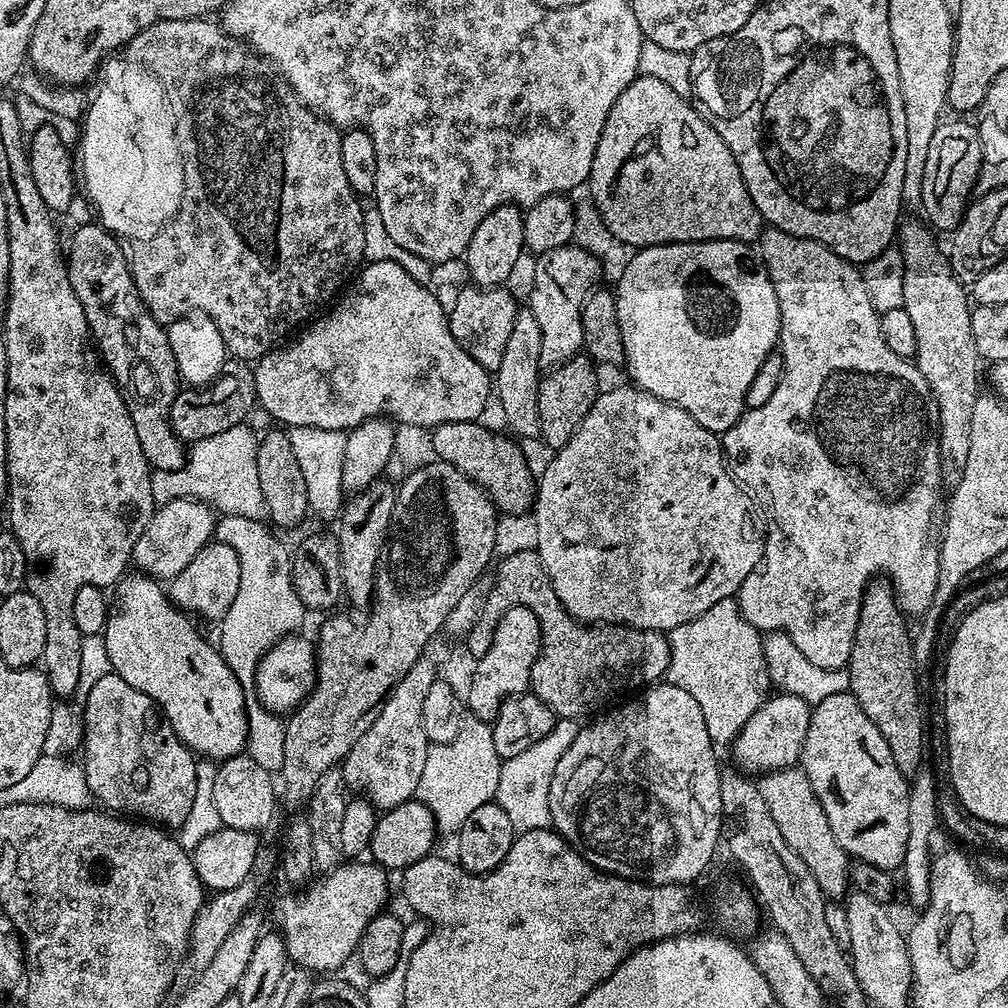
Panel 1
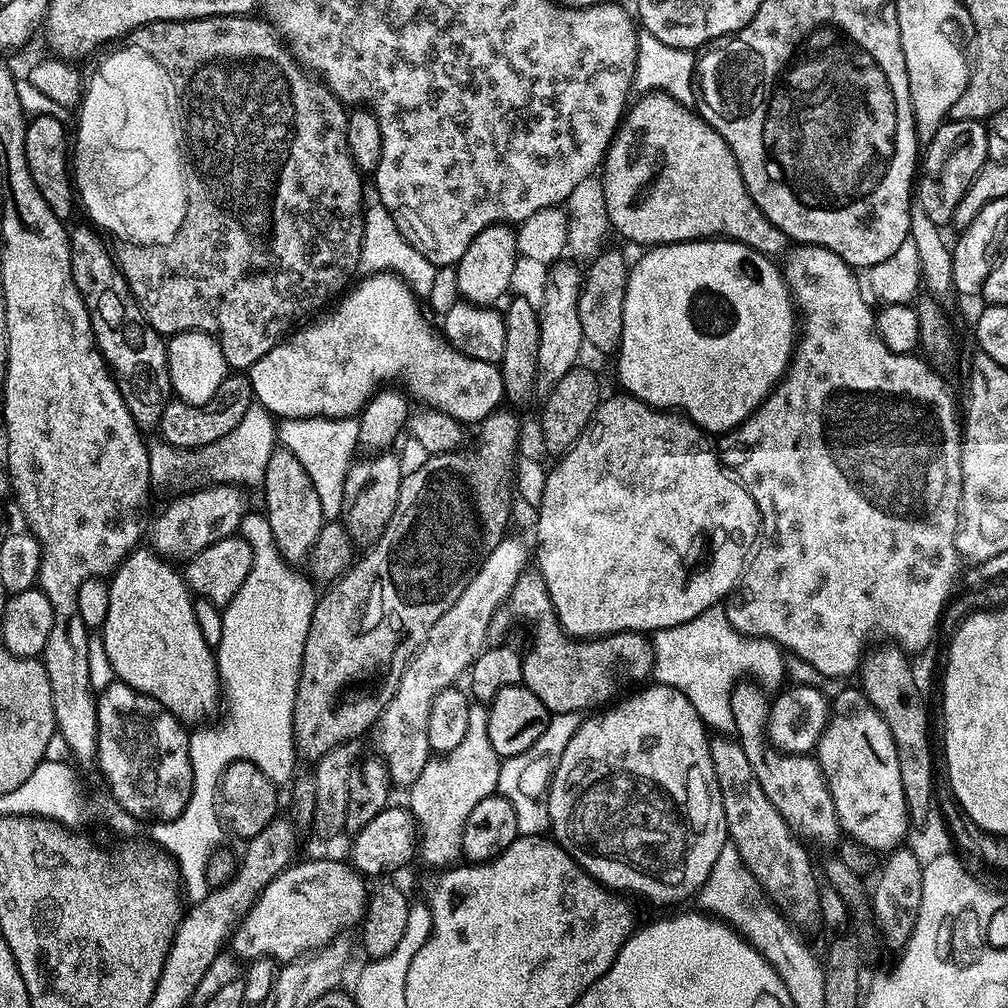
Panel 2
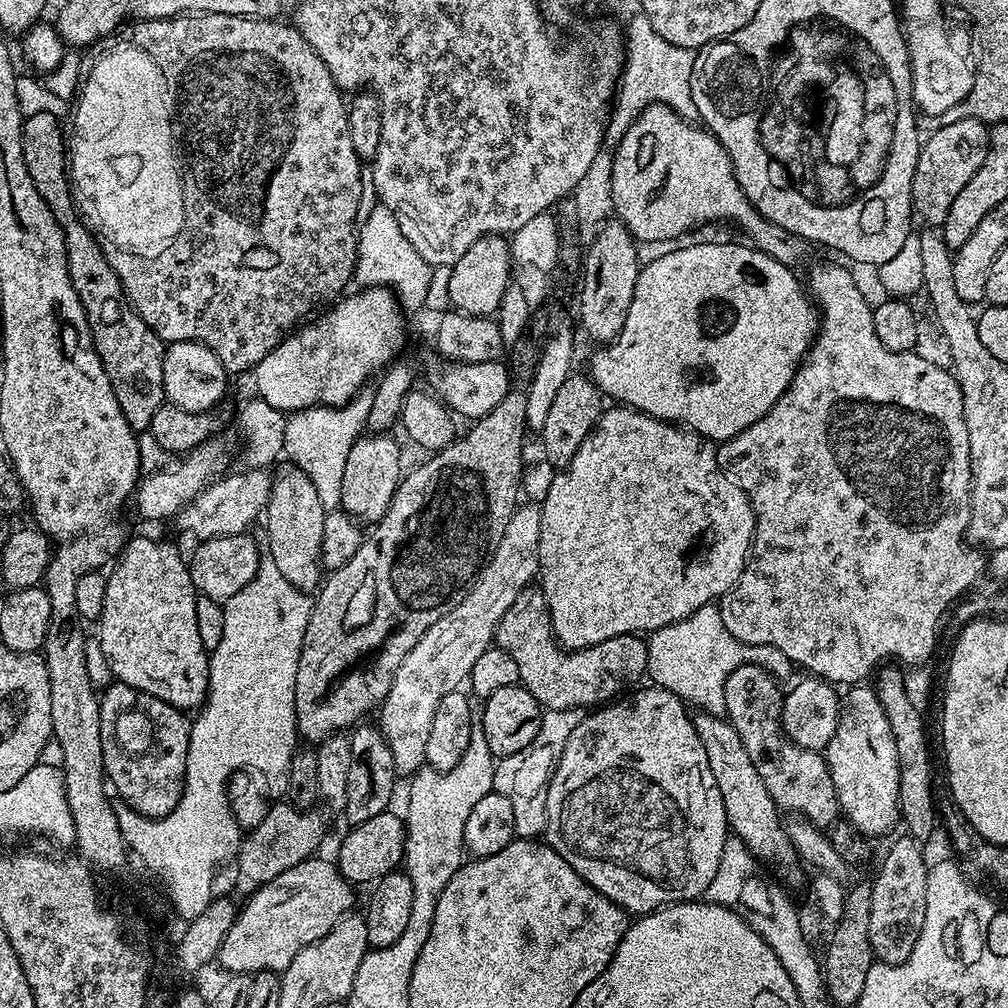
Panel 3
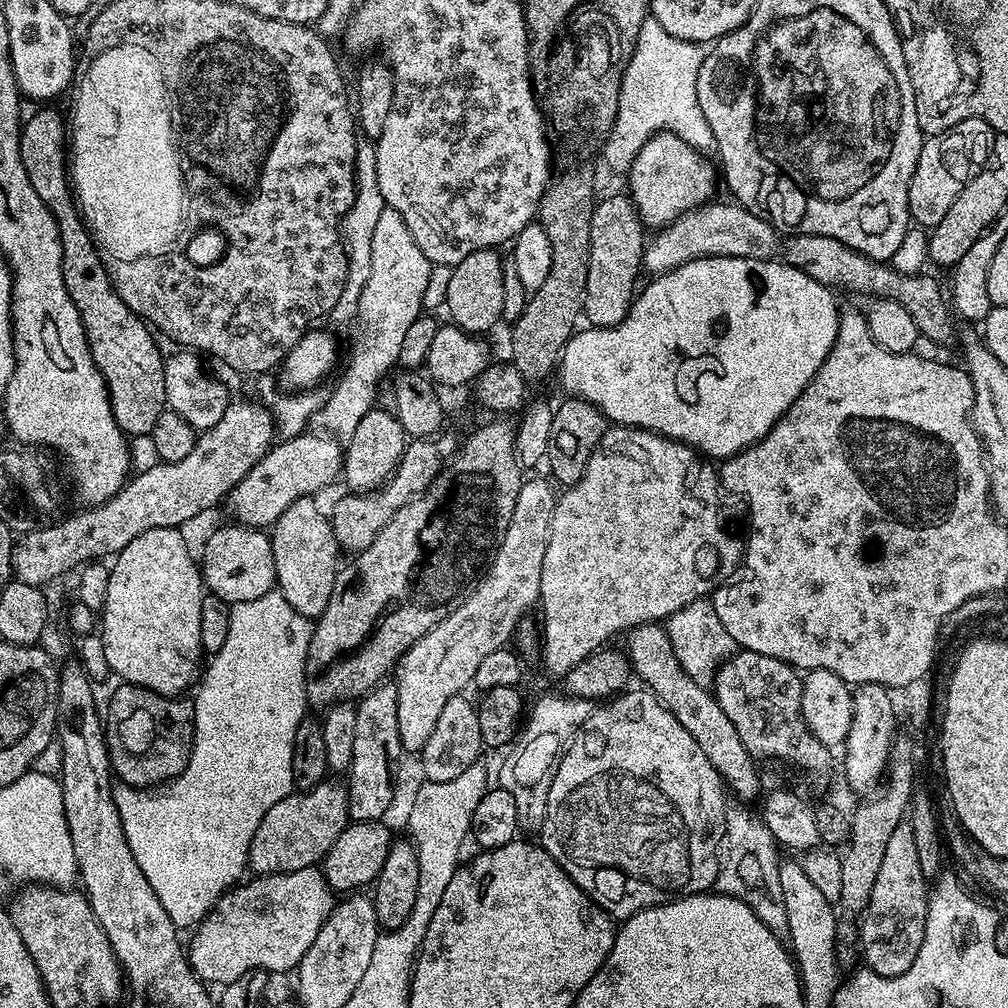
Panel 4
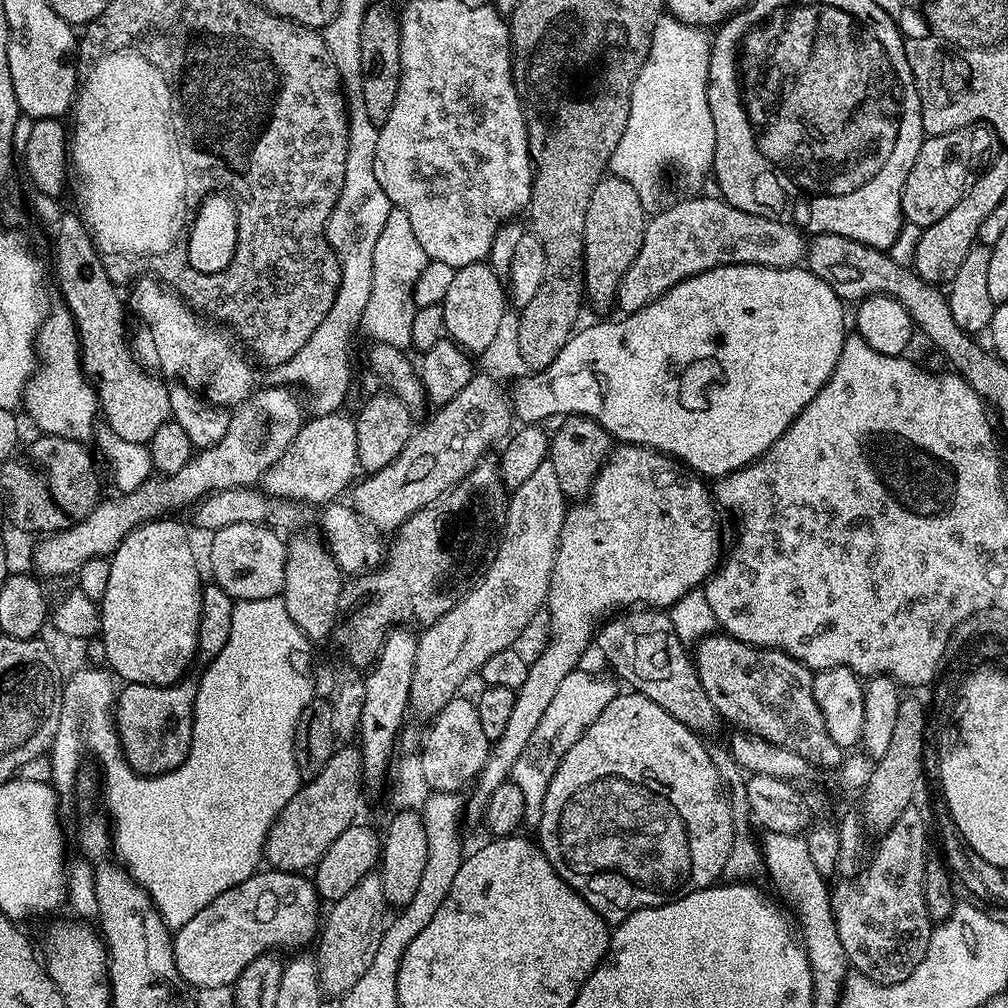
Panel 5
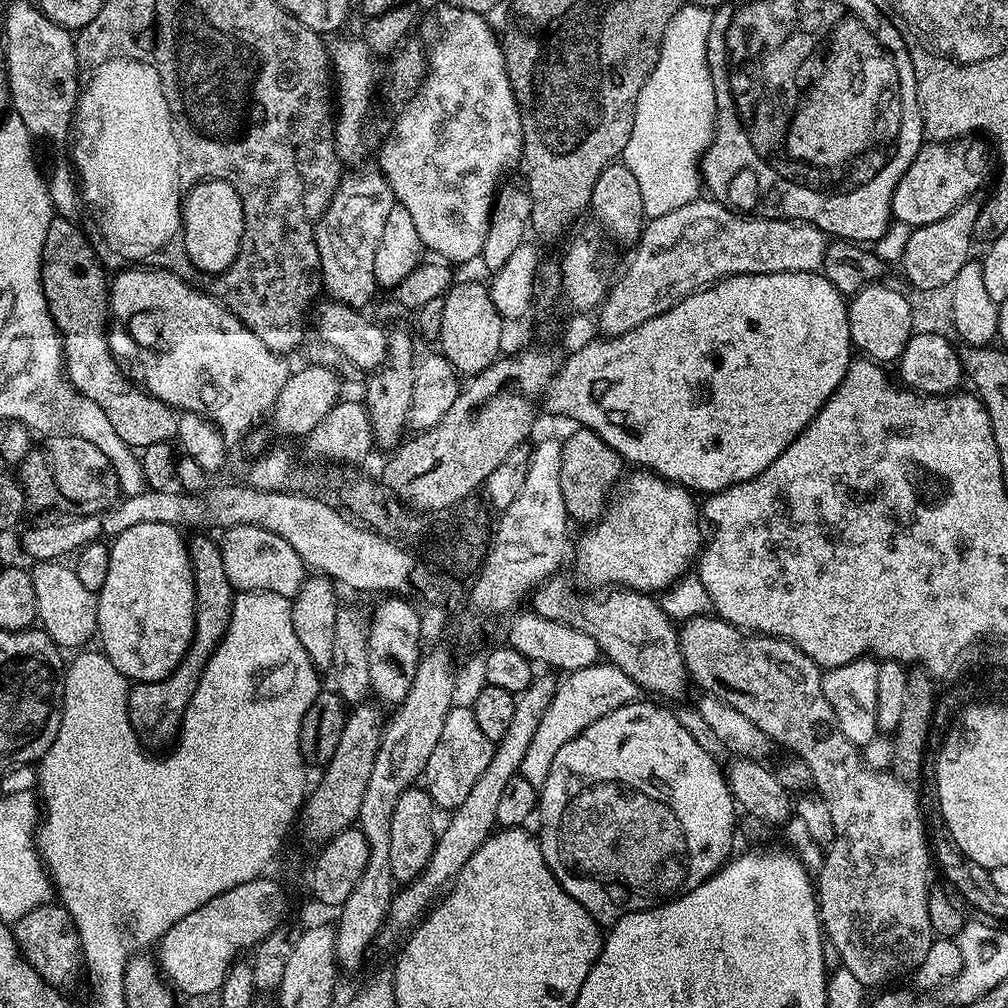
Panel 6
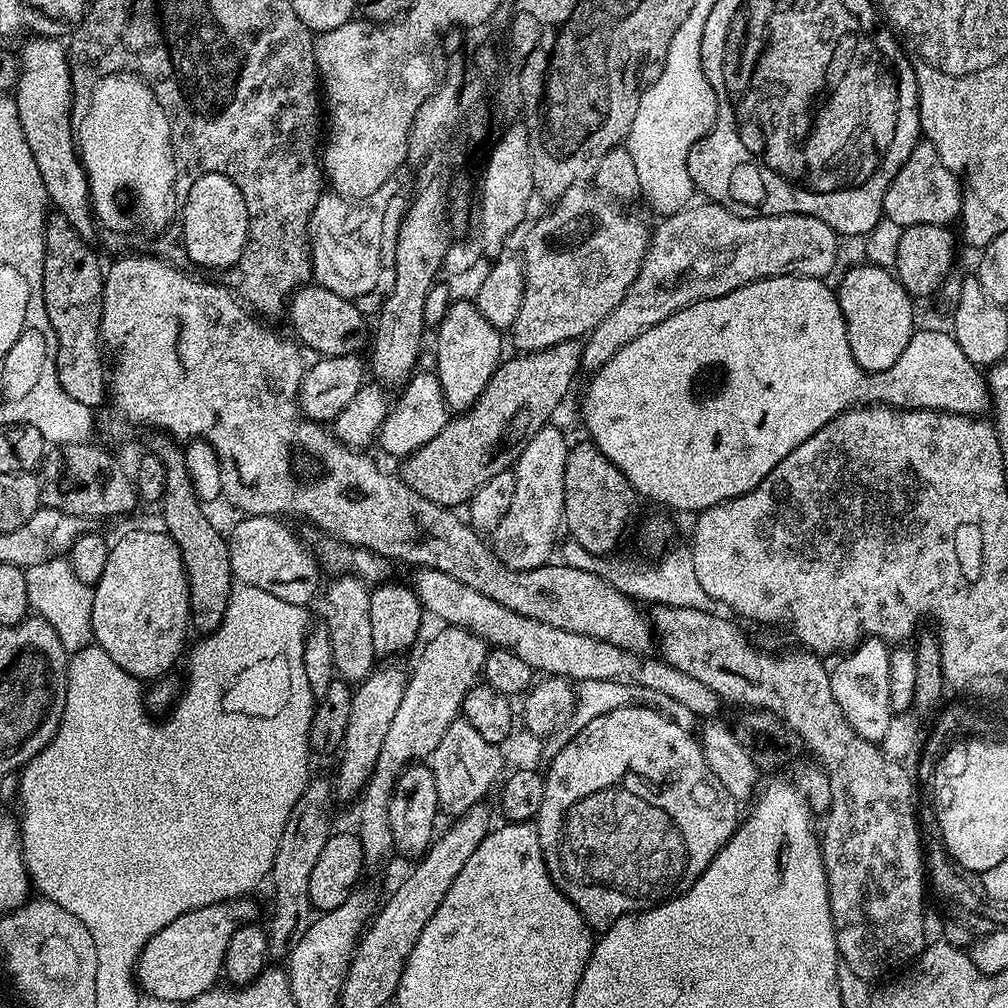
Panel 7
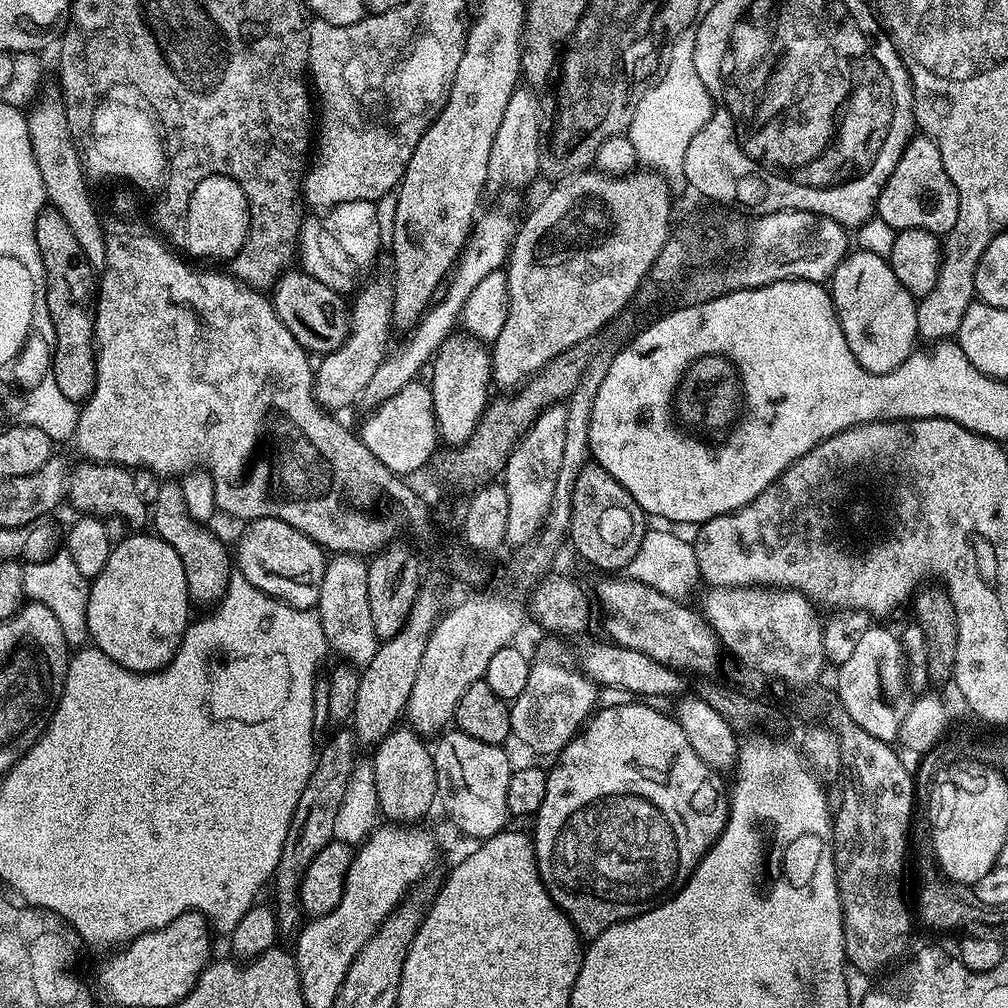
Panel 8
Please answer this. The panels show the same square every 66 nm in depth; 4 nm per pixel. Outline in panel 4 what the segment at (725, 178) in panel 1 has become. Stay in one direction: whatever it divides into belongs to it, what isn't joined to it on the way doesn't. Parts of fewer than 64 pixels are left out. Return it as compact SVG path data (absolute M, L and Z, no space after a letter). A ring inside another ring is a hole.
M672 132L656 133L638 150L626 173L627 191L636 205L636 213L649 229L665 228L682 214L701 208L715 197L712 195L716 192L716 180L718 184L718 168L704 156L707 155L701 149L690 146ZM805 232L789 235L783 241L782 260L790 267L802 270L819 284L825 284L827 288L841 288L844 292L857 292L860 296L893 300L906 306L910 318L914 318L914 326L925 341L928 339L936 344L948 344L952 340L953 317L950 315L945 293L944 296L940 293L940 286L932 276L900 273L891 263L871 260L866 254L838 242L838 238Z

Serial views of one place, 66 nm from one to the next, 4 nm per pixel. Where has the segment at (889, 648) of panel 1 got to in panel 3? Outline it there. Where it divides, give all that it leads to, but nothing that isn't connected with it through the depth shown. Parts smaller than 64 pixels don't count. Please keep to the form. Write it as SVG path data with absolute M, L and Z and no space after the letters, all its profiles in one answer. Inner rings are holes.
M884 666L875 673L874 689L878 702L882 702L882 710L886 710L886 718L894 734L894 746L898 750L900 820L908 827L905 829L913 839L923 842L938 824L938 800L932 797L932 752L928 749L928 732L920 717L921 709L907 693L905 673L899 667L888 667L896 666Z

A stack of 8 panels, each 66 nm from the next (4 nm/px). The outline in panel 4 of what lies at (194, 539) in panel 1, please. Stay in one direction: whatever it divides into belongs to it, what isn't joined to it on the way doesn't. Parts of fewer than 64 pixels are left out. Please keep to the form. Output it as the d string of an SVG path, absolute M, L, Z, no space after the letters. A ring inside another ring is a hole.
M308 430L281 441L281 444L280 441L273 443L268 453L250 470L250 474L246 474L246 478L242 478L242 482L238 482L226 497L226 504L232 507L231 519L245 528L267 529L275 524L282 510L303 496L315 497L316 492L334 483L341 475L342 444L334 436Z

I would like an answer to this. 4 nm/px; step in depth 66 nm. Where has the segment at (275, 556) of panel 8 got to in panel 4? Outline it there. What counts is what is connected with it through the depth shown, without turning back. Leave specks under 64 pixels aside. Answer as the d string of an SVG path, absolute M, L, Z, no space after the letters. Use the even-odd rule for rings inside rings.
M229 523L229 528L220 528L208 536L202 556L202 575L205 589L211 595L224 600L228 605L245 604L254 598L262 598L267 592L276 588L276 571L274 570L274 550L267 531L259 528L245 528L243 524Z

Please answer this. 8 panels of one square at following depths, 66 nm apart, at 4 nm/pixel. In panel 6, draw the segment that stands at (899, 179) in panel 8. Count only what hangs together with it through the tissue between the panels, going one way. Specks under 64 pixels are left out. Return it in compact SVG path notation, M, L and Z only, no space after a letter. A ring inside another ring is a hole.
M961 138L951 142L925 143L894 190L893 217L911 229L938 222L938 218L946 218L950 210L976 194L991 168L993 171L994 152L987 139Z

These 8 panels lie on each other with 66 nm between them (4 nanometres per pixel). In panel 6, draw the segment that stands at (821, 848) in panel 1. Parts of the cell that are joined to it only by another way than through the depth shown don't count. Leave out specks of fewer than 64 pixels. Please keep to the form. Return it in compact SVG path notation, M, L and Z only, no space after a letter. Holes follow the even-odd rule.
M703 614L685 621L678 630L678 640L683 661L689 679L704 688L705 693L719 698L740 714L743 714L767 734L772 742L786 748L790 744L802 744L798 736L802 736L800 724L804 724L804 736L814 736L810 732L836 731L834 712L822 691L823 671L808 655L802 654L788 640L775 636L761 636L759 633L749 634L736 628L720 617Z

